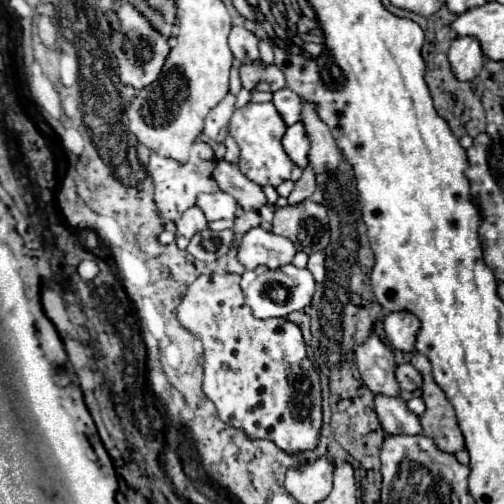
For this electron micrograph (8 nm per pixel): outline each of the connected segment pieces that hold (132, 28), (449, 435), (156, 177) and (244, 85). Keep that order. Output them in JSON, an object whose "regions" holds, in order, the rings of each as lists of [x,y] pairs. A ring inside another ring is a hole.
{"regions":[[[[121,2],[115,14],[117,14],[119,28],[111,28],[109,36],[111,36],[111,50],[119,62],[119,78],[123,84],[133,86],[135,90],[141,90],[157,80],[165,64],[165,58],[169,56],[171,38],[157,32],[151,26],[151,22],[135,8],[133,2]]],[[[415,352],[411,358],[411,364],[423,374],[421,390],[423,390],[423,402],[427,406],[425,412],[421,414],[423,434],[433,438],[435,444],[449,454],[461,450],[465,444],[463,444],[463,434],[455,418],[455,408],[447,400],[445,392],[435,384],[431,376],[429,360],[423,354]]],[[[197,140],[191,148],[191,158],[187,164],[175,164],[175,160],[163,160],[161,156],[151,154],[151,178],[155,186],[155,204],[157,204],[157,214],[165,220],[177,220],[187,208],[195,206],[197,196],[203,192],[217,192],[219,186],[213,178],[213,168],[215,168],[215,154],[207,142]]],[[[255,60],[255,62],[249,62],[249,64],[241,64],[239,76],[241,76],[241,90],[239,90],[237,102],[235,102],[237,108],[243,108],[249,102],[249,90],[253,90],[259,82],[271,84],[273,92],[285,86],[283,72],[275,64],[263,64],[261,60]]]]}

